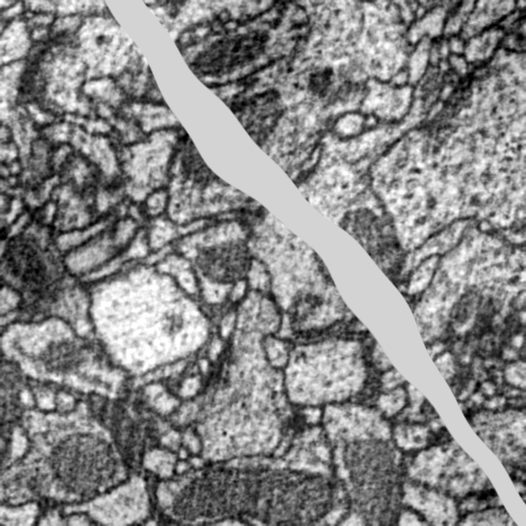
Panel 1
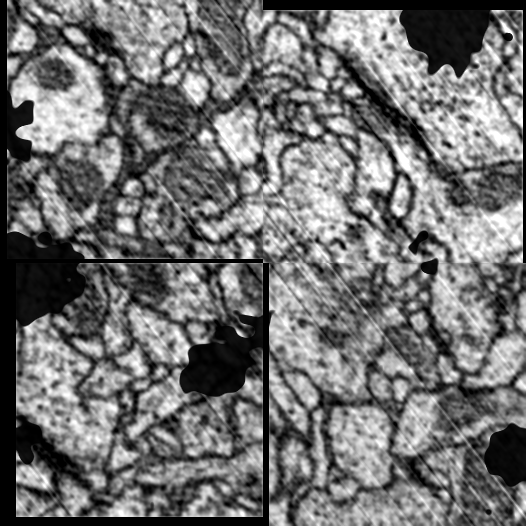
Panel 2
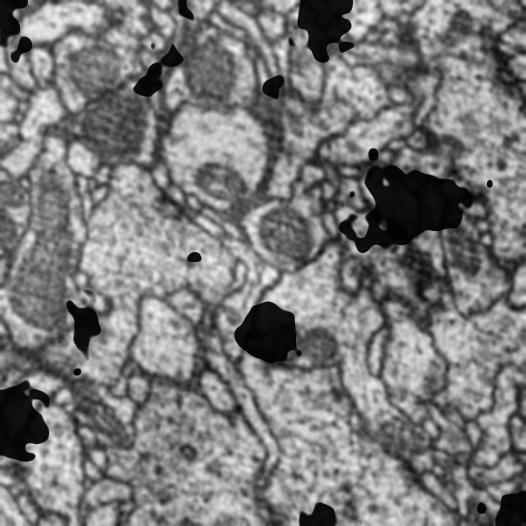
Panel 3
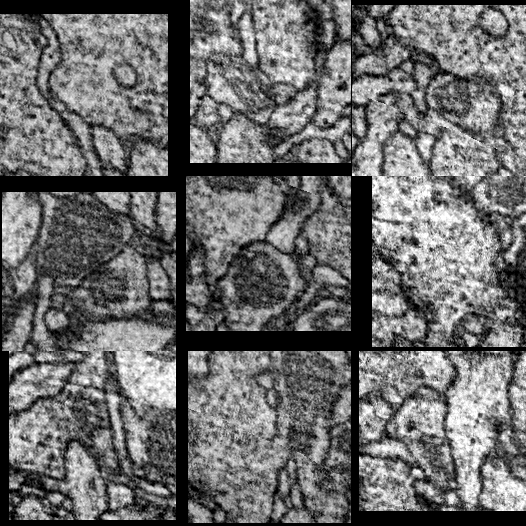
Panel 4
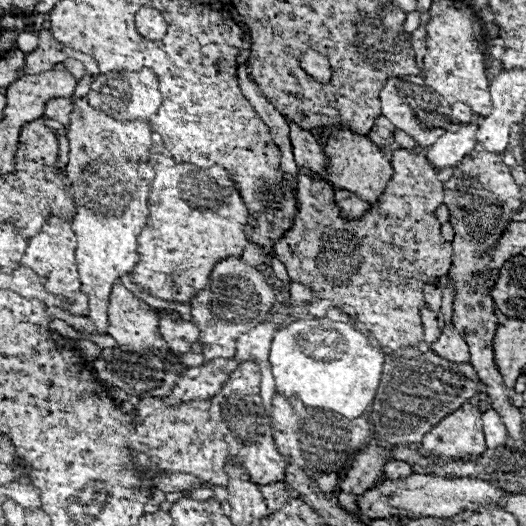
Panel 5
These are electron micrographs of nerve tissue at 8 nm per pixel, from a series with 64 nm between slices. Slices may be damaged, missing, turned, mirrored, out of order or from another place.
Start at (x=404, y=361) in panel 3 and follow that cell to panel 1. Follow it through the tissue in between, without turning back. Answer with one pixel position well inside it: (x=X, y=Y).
(x=385, y=102)

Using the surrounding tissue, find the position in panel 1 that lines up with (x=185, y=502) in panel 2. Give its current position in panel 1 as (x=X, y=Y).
(x=2, y=187)

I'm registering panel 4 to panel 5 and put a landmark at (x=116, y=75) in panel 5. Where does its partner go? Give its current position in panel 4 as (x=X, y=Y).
(x=456, y=74)

